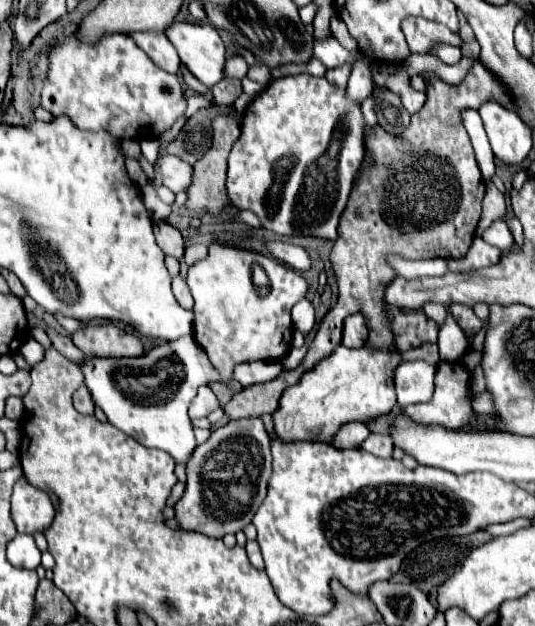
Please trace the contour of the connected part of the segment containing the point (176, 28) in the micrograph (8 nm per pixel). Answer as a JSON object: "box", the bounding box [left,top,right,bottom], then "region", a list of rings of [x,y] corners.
{"box":[165,22,225,86],"region":[[[175,22],[165,30],[171,44],[177,48],[181,62],[205,86],[223,80],[225,44],[211,24],[181,24]]]}

